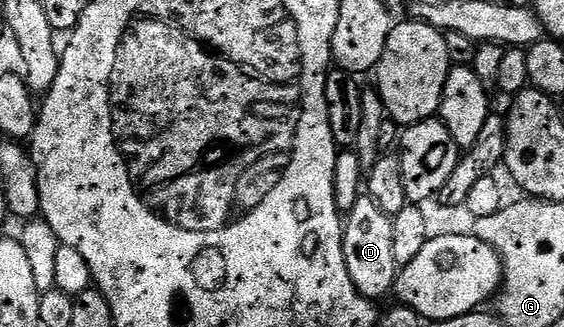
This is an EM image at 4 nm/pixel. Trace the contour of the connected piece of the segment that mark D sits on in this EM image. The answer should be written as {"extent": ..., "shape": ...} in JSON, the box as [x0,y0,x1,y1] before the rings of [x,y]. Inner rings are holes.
{"extent":[344,195,400,303],"shape":[[[368,195],[359,196],[344,217],[344,263],[348,263],[348,275],[352,275],[356,291],[360,291],[360,295],[364,295],[370,303],[378,303],[381,297],[390,297],[395,292],[400,267],[396,263],[396,234],[392,231],[393,226],[393,217],[389,217]]]}

